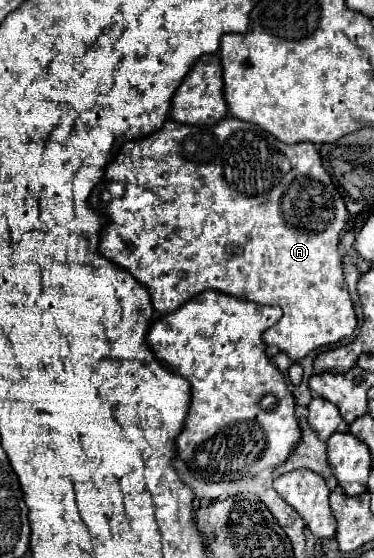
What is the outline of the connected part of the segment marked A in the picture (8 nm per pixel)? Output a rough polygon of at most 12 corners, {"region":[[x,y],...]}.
{"region":[[228,116],[126,142],[100,254],[170,314],[284,314],[302,360],[356,328],[344,200],[314,144]]}

